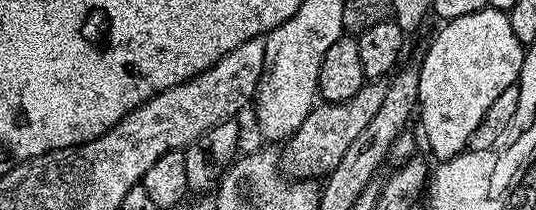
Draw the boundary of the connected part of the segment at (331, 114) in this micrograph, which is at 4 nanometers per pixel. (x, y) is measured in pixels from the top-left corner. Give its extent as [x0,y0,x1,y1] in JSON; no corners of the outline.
[285,83,386,168]

